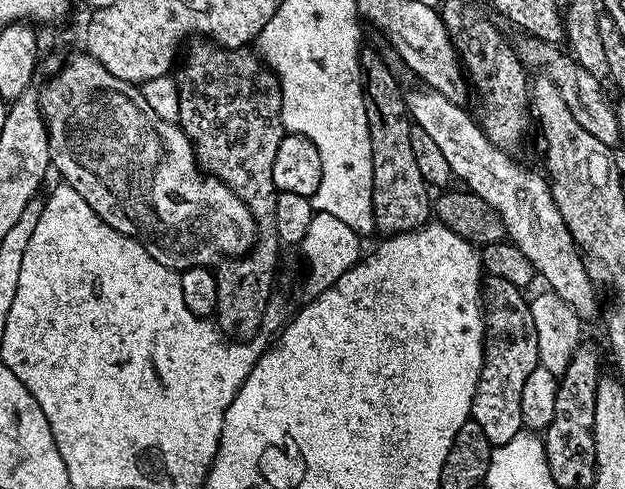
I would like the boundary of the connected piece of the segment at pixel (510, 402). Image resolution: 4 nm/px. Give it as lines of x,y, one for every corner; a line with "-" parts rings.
487,276
480,300
484,306
484,340
482,343
482,370
476,387
470,416
488,435
491,446
508,443
517,433
523,432
520,415
520,395
524,383
538,366
536,327
532,323
529,300
523,290
517,289
508,279

